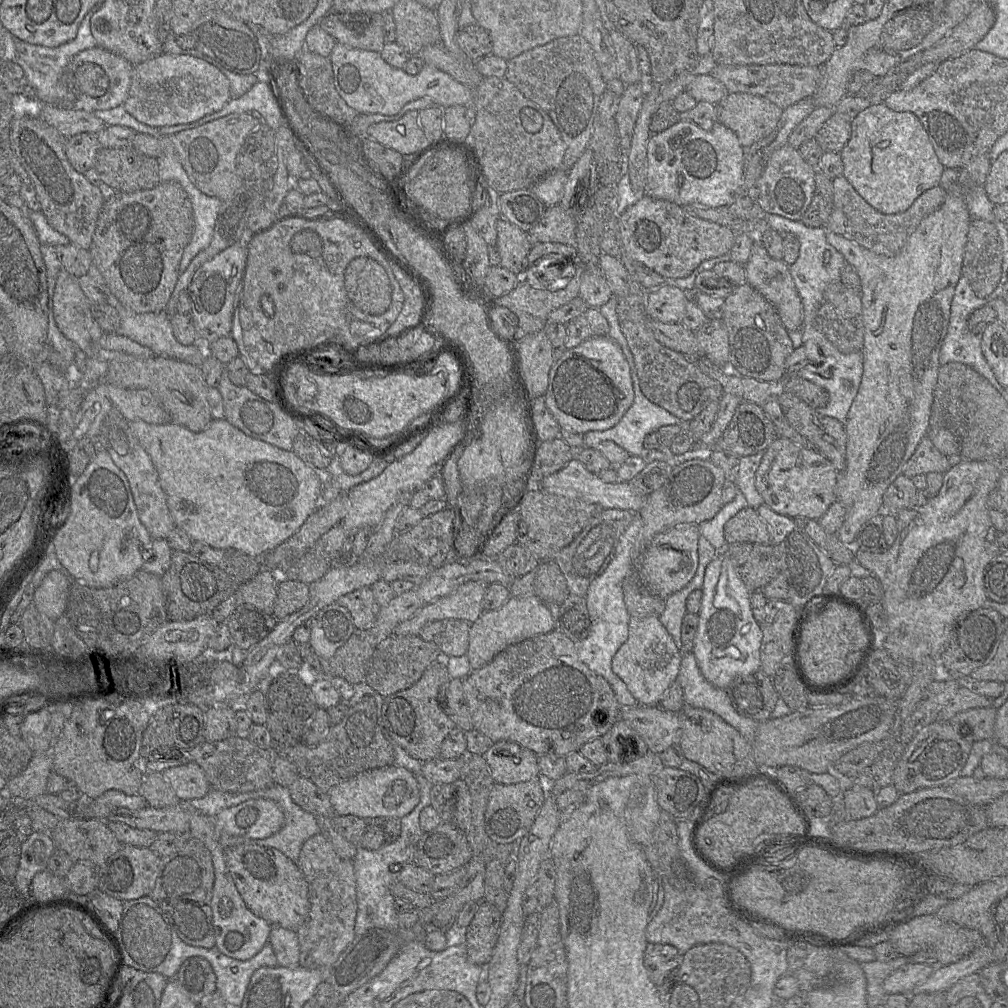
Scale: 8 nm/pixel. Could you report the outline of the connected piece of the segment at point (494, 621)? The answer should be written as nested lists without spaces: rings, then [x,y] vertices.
[[[536,595],[525,598],[511,596],[500,608],[484,611],[471,624],[467,656],[472,670],[478,670],[490,663],[508,646],[517,644],[540,634],[556,629],[556,622],[547,606]]]

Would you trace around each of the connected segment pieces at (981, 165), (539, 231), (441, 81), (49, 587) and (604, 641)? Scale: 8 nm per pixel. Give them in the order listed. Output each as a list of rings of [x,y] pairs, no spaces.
[[[988,153],[981,154],[973,158],[960,172],[960,174],[964,176],[961,177],[962,187],[954,187],[952,190],[948,190],[944,203],[937,210],[927,215],[920,222],[915,231],[908,238],[905,246],[895,256],[887,257],[884,255],[876,254],[853,241],[847,240],[841,235],[835,234],[834,232],[831,231],[827,231],[826,238],[828,243],[844,256],[846,263],[850,264],[854,268],[854,270],[856,271],[857,275],[860,278],[861,282],[860,295],[861,295],[862,317],[864,326],[864,339],[862,348],[862,355],[863,355],[862,380],[858,389],[858,393],[849,409],[847,419],[844,425],[847,434],[846,467],[842,472],[838,473],[838,481],[836,484],[836,501],[841,502],[846,509],[845,520],[840,529],[838,530],[838,532],[836,533],[836,536],[839,538],[841,542],[843,542],[848,546],[852,547],[854,546],[856,536],[861,526],[870,518],[883,511],[884,493],[886,492],[887,488],[894,482],[894,480],[900,474],[903,474],[903,470],[906,463],[915,452],[915,449],[919,445],[922,438],[926,436],[928,433],[930,427],[930,417],[931,417],[932,401],[934,397],[934,389],[937,384],[938,371],[940,367],[939,354],[948,330],[950,312],[951,312],[951,303],[955,287],[961,277],[964,248],[967,242],[969,225],[972,220],[969,210],[967,208],[966,191],[964,190],[964,186],[968,184],[972,186],[983,186],[986,177],[989,173],[991,164],[992,161],[989,158]]]
[[[559,204],[546,207],[541,220],[529,232],[532,244],[551,242],[576,244],[577,218]]]
[[[336,43],[329,58],[337,92],[358,114],[395,115],[407,103],[421,97],[429,97],[434,105],[441,108],[473,102],[471,88],[428,64],[418,74],[410,75],[403,69],[388,64],[379,52],[356,49],[340,43]]]
[[[60,570],[46,574],[33,595],[37,610],[56,621],[65,613],[72,579]]]
[[[635,513],[632,522],[621,535],[615,554],[605,571],[589,585],[585,599],[592,623],[591,632],[585,640],[575,643],[579,659],[609,683],[621,707],[633,707],[638,704],[626,684],[613,672],[611,664],[614,655],[628,638],[631,616],[624,601],[623,581],[632,567],[632,550],[642,526],[643,521],[639,513]]]

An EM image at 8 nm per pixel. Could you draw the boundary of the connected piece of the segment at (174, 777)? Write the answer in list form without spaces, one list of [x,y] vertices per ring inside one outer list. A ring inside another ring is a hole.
[[[195,762],[168,768],[162,774],[180,802],[202,798],[211,789],[204,770]]]

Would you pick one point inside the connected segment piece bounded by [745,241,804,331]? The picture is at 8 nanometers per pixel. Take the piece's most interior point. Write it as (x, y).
(770, 277)

